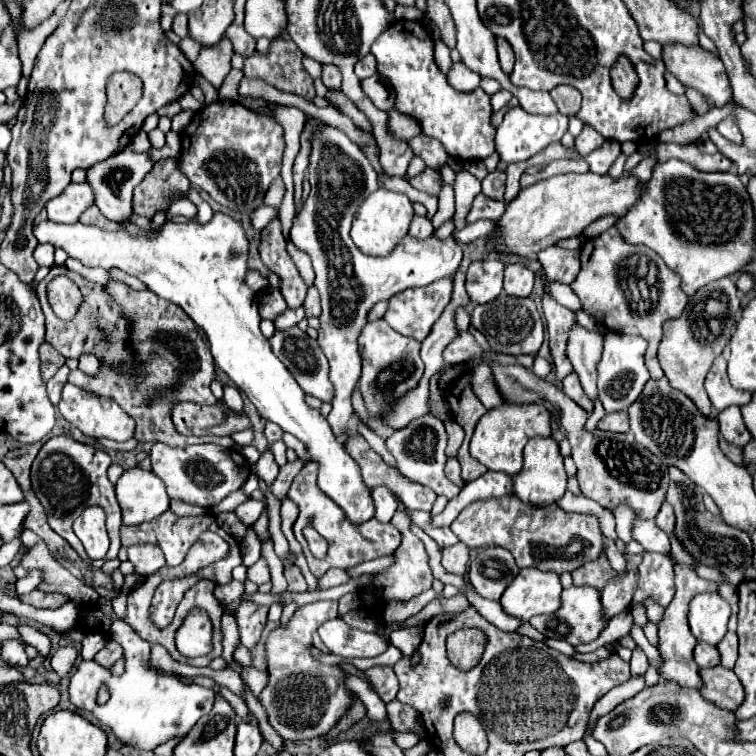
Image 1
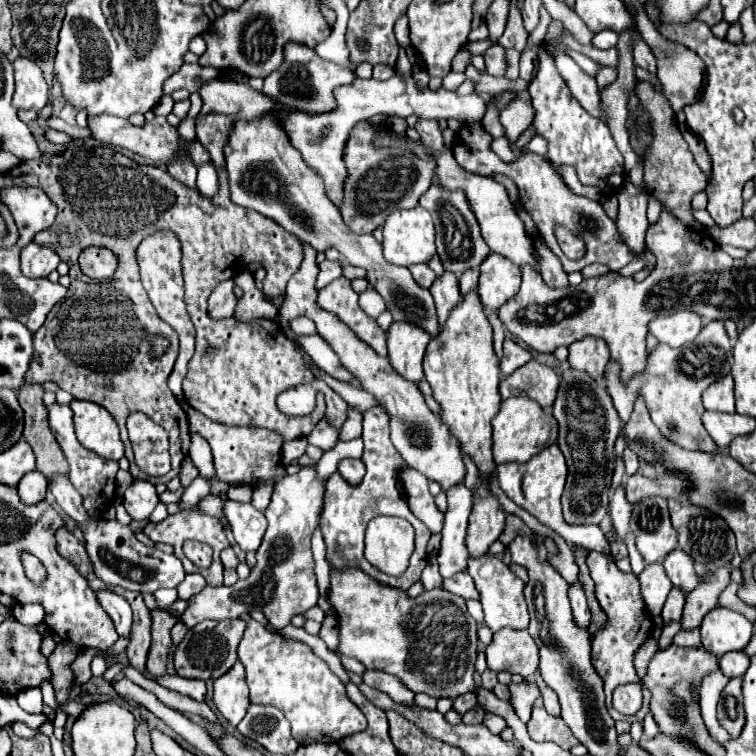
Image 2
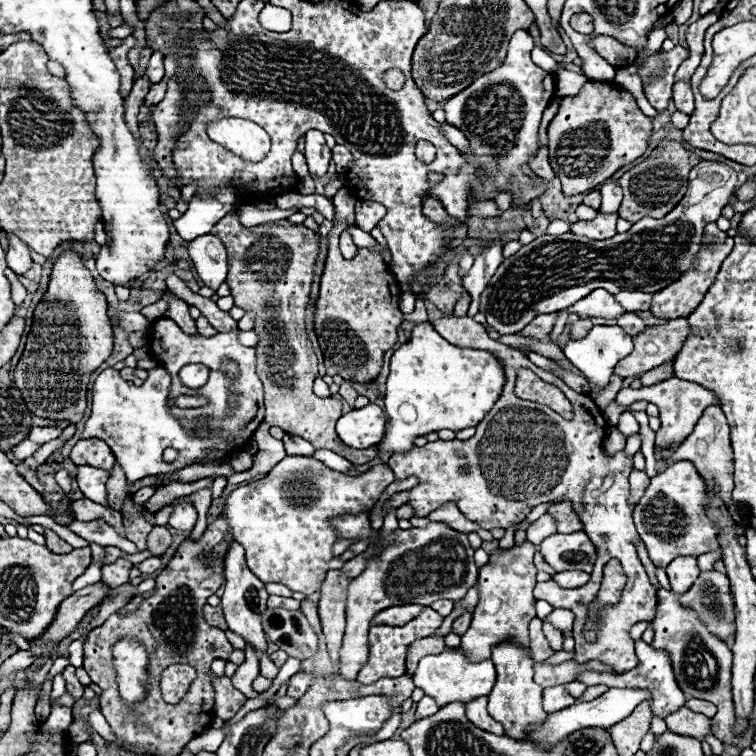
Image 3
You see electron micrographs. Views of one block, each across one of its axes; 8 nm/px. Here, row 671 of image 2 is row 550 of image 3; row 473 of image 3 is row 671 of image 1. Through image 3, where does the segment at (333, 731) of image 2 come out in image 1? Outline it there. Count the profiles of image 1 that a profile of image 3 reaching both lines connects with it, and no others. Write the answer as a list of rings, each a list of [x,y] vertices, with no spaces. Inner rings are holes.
[[[320,600],[314,604],[306,604],[294,612],[286,628],[278,628],[268,636],[266,658],[270,682],[258,698],[268,714],[270,724],[284,740],[318,738],[328,732],[328,728],[332,728],[348,710],[350,692],[344,686],[342,668],[318,664],[308,650],[312,646],[312,632],[320,624],[336,616],[336,600]],[[376,666],[376,668],[370,668],[366,670],[368,678],[370,678],[370,684],[374,686],[374,690],[380,694],[380,698],[384,702],[390,702],[396,698],[396,692],[398,692],[398,680],[396,680],[396,674],[392,668],[388,666]]]

